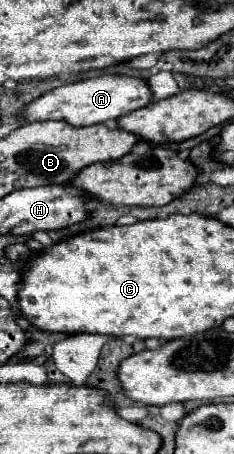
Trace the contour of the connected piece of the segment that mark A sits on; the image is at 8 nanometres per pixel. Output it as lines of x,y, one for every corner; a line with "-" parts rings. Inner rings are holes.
100,75
86,81
76,81
72,85
64,85
52,89
38,97
36,101
28,103
24,109
26,121
48,121
48,119
62,119
74,127
86,127
96,123
114,123
116,119
142,109
144,105
152,103
152,89
146,79
130,77
130,75

